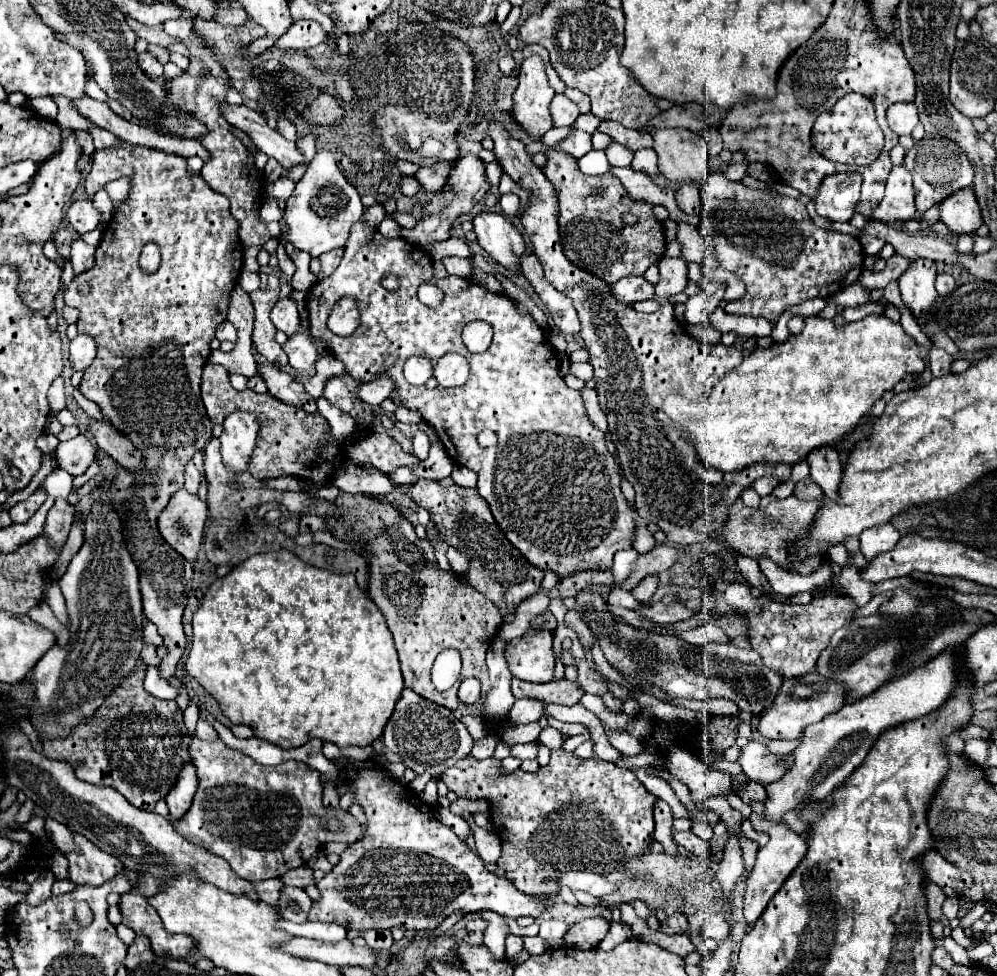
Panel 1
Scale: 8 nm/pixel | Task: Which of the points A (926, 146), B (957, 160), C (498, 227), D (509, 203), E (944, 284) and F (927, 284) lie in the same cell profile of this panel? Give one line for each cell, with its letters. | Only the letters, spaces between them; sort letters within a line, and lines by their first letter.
A B
C
D
E
F

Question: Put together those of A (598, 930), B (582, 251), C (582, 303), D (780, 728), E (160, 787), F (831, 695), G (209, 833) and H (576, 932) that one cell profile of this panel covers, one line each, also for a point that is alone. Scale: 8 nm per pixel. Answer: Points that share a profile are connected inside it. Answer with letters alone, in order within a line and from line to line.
A H
B
C
D F
E
G

